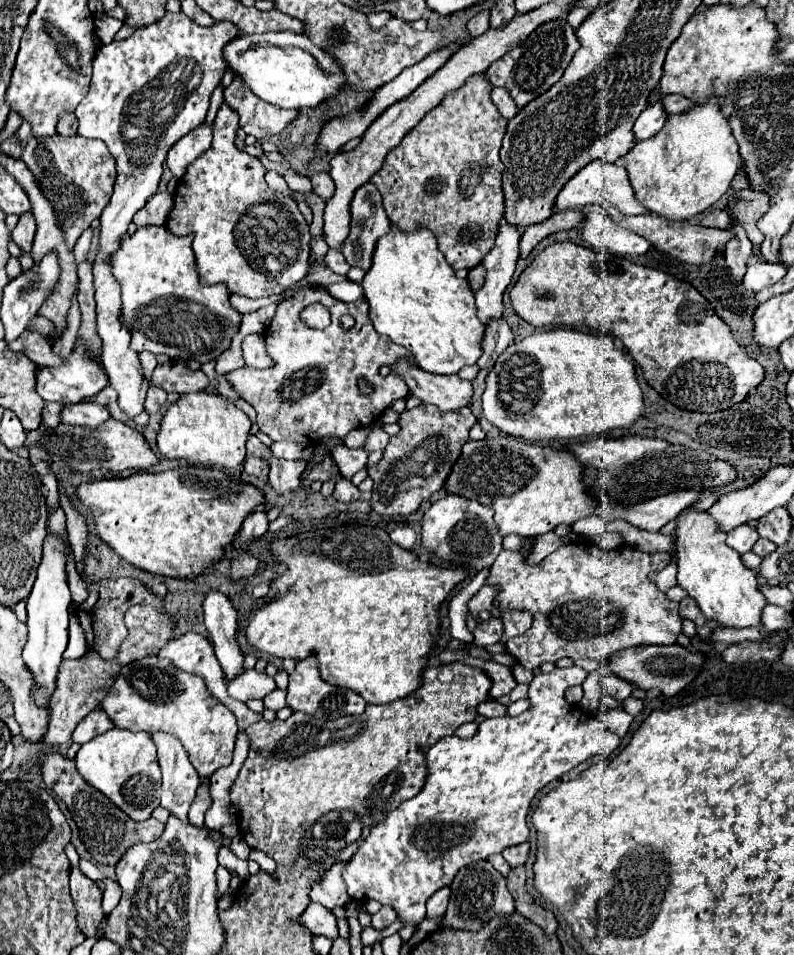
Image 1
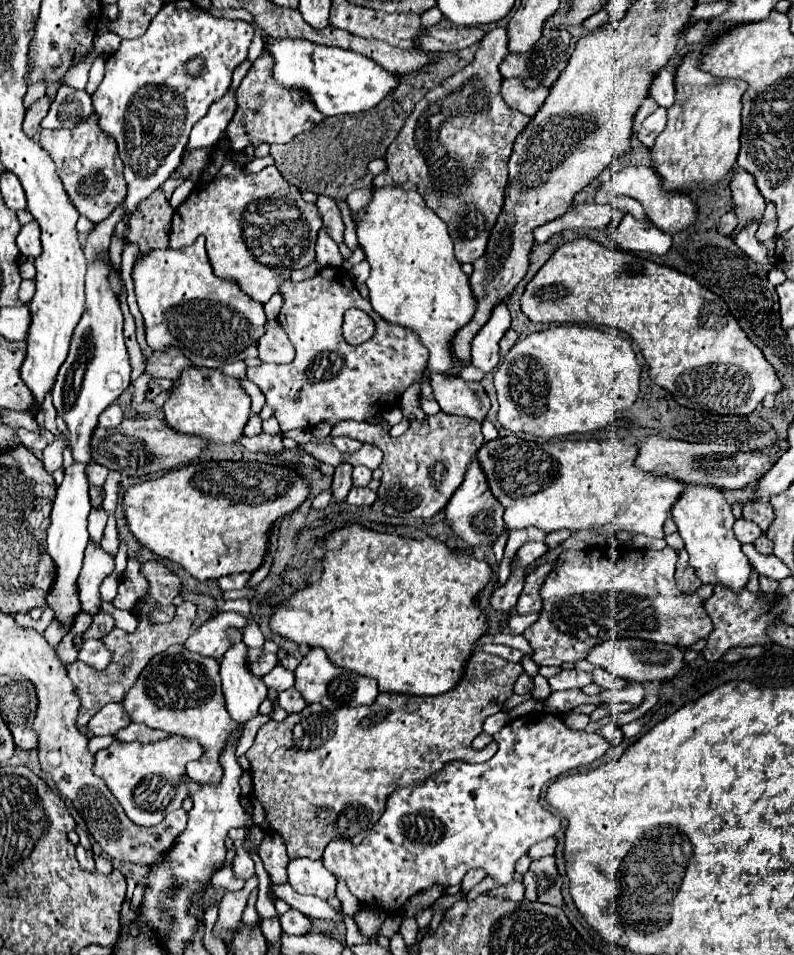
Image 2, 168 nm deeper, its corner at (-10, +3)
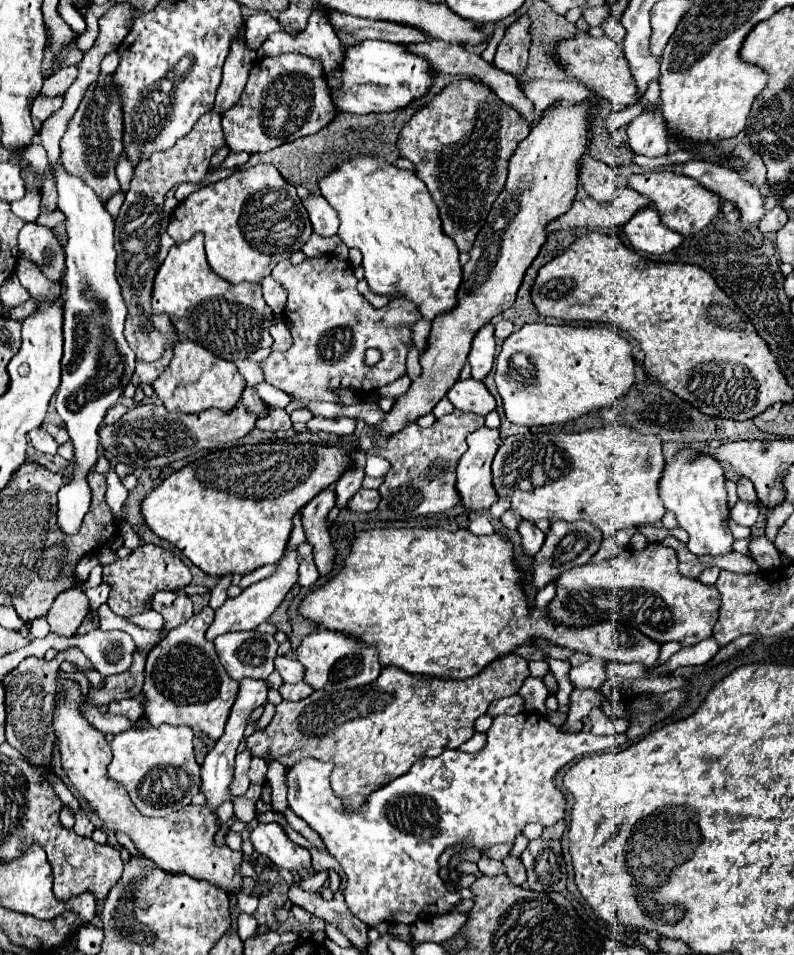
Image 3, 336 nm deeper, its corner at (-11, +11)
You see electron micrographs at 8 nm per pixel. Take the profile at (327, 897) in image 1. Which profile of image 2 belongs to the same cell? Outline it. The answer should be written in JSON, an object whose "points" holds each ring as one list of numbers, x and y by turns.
{"points":[[291,859,287,863,287,881,297,893,321,899,333,897,337,887,335,875,327,871,321,861,313,859]]}

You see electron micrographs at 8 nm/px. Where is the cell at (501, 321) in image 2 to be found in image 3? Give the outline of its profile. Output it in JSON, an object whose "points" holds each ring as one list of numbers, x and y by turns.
{"points":[[486,323,472,341,472,351,468,355,468,363,472,365,472,377,484,379,496,357,496,341,494,341,494,325]]}

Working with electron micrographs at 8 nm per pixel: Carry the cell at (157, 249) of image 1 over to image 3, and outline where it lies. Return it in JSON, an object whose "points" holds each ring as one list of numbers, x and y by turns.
{"points":[[196,233,190,241,170,247,168,257,164,259,164,263,160,265,160,269,154,277,152,311,166,313,170,317,170,321,174,323,174,327,178,329,182,339,194,341,226,361,246,359,256,349,272,345,272,337,268,333,268,327,272,325,272,309,268,307,268,313,266,313,266,301,262,297,262,287,256,283,232,285,226,279,212,273,212,269,206,261,206,253,204,253,204,233]]}

